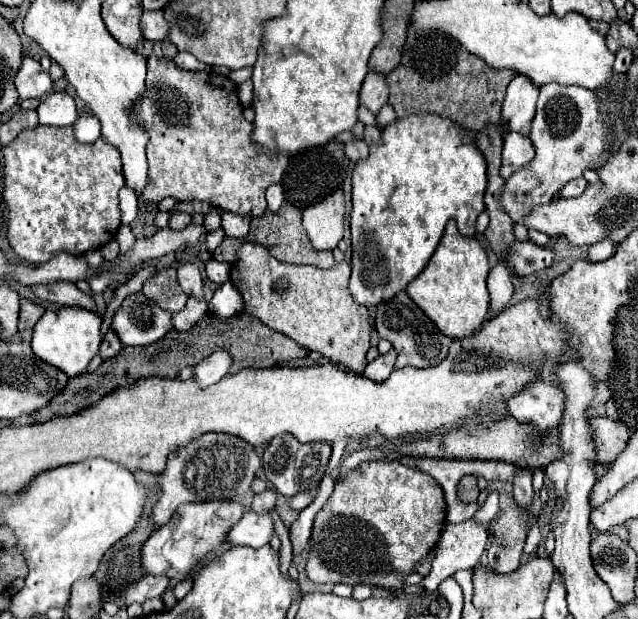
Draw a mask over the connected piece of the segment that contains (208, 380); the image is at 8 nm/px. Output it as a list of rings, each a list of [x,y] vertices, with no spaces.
[[[217,349],[213,351],[207,359],[203,359],[197,367],[195,367],[195,379],[201,387],[209,387],[213,383],[217,383],[221,377],[225,377],[229,373],[231,367],[231,353],[225,349]]]

